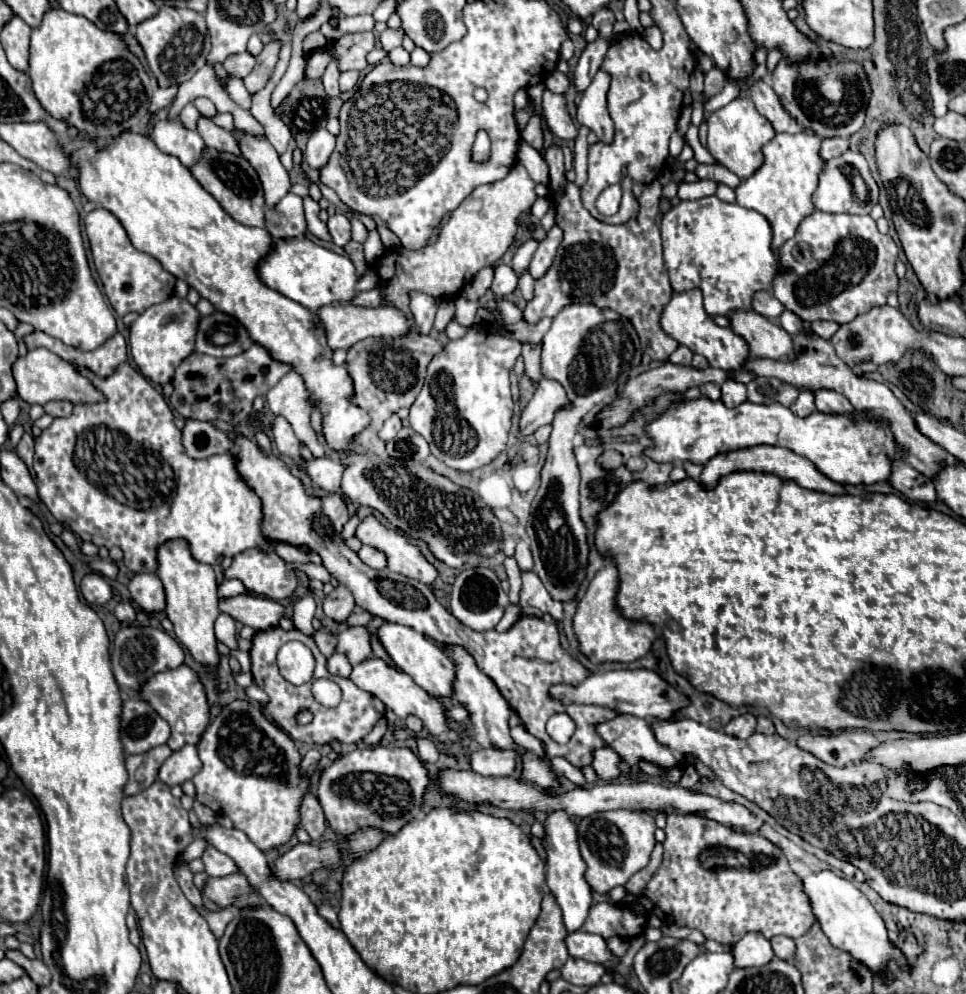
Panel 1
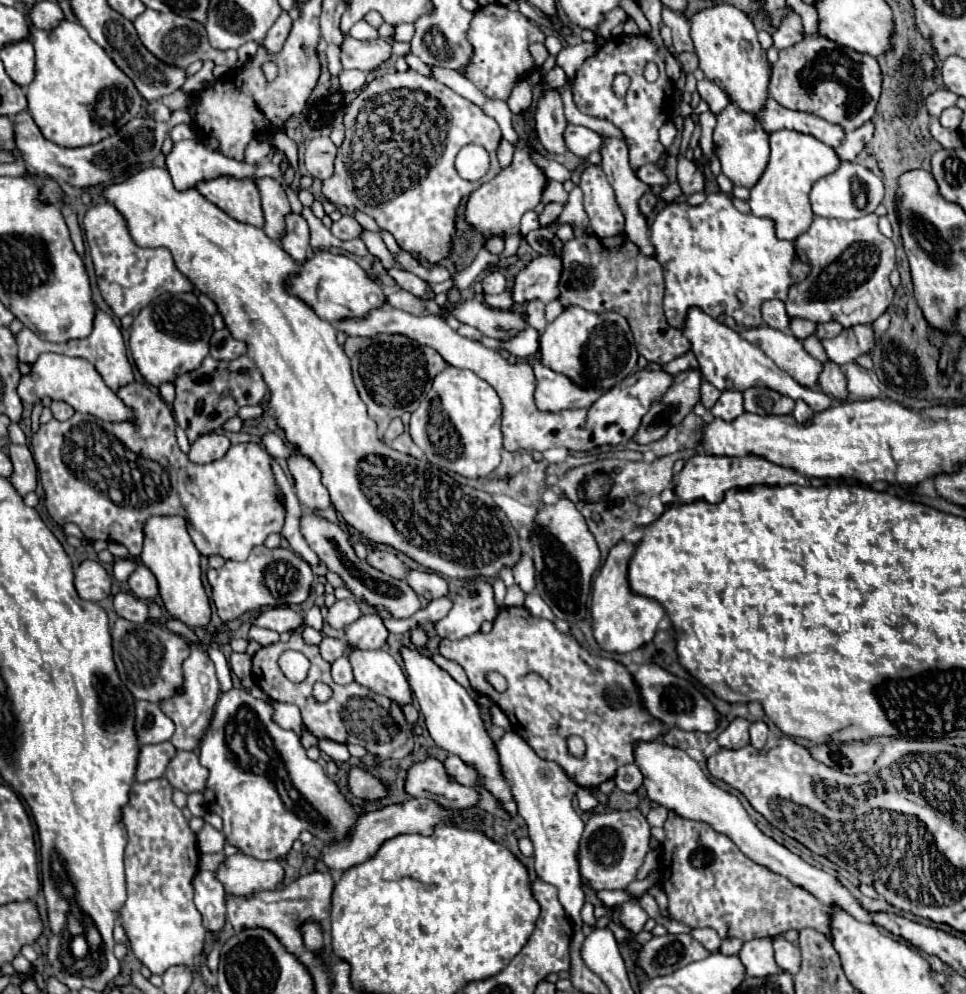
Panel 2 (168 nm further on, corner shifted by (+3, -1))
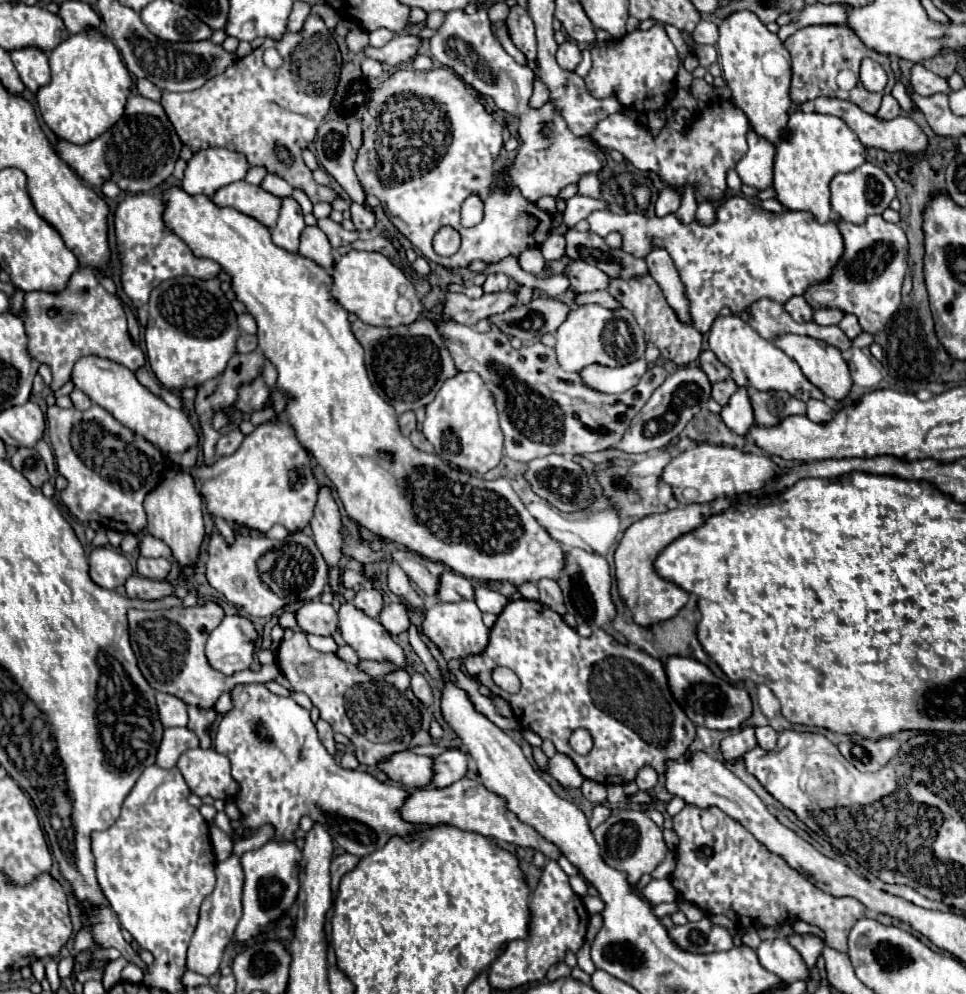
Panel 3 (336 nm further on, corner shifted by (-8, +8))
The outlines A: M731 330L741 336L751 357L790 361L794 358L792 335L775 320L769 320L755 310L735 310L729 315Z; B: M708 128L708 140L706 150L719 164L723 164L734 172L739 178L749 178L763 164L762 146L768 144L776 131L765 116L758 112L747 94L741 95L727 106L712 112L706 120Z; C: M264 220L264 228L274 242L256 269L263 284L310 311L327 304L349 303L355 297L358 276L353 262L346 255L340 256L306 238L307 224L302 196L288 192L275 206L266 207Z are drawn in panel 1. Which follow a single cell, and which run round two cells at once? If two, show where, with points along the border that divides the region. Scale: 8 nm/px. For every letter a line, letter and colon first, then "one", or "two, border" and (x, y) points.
A: one
B: one
C: two, border (304, 235), (289, 237), (274, 239)

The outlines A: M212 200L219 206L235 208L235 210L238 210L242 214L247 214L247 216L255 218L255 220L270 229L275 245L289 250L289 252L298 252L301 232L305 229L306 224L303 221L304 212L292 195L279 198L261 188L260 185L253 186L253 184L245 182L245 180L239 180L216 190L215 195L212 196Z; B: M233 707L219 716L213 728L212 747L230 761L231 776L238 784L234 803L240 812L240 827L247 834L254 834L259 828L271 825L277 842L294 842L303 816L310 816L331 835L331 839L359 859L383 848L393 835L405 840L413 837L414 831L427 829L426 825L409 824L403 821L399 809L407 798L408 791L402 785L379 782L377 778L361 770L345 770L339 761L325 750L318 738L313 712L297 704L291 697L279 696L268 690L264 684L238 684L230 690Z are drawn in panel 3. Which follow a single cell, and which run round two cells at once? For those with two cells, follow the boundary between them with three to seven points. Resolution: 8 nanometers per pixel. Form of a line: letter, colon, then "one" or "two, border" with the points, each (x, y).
A: two, border (280, 198), (277, 221), (271, 229)
B: one

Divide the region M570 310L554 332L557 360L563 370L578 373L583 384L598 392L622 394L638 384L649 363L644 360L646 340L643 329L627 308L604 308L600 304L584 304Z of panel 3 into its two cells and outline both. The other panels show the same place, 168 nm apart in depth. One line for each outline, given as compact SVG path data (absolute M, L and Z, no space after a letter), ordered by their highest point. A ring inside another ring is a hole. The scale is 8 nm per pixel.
M584 304L570 310L567 318L554 332L557 360L563 370L578 373L590 364L618 368L644 359L646 340L643 329L627 308L604 308L600 304Z
M644 359L635 360L618 368L590 364L582 368L578 374L583 384L593 390L606 394L622 394L638 384L648 365Z

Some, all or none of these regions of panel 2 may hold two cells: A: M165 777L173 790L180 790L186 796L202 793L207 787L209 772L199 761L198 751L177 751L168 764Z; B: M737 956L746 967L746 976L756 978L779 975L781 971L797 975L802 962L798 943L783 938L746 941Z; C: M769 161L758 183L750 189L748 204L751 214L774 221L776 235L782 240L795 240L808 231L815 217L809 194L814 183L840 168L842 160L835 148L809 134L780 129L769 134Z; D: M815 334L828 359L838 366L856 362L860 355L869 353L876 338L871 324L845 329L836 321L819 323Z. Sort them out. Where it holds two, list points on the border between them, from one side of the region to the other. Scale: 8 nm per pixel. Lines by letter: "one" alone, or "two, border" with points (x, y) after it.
A: one
B: two, border (772, 941), (774, 960), (781, 970)
C: one
D: two, border (844, 329), (833, 337), (819, 339)

